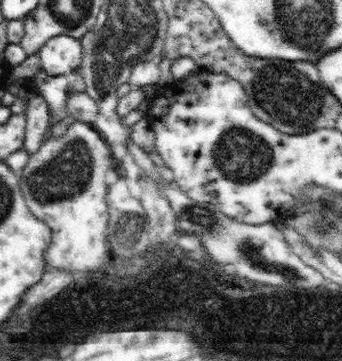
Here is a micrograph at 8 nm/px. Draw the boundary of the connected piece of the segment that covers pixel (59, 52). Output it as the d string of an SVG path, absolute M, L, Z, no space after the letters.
M68 34L57 35L45 42L38 51L41 65L51 77L68 75L82 63L81 42Z

